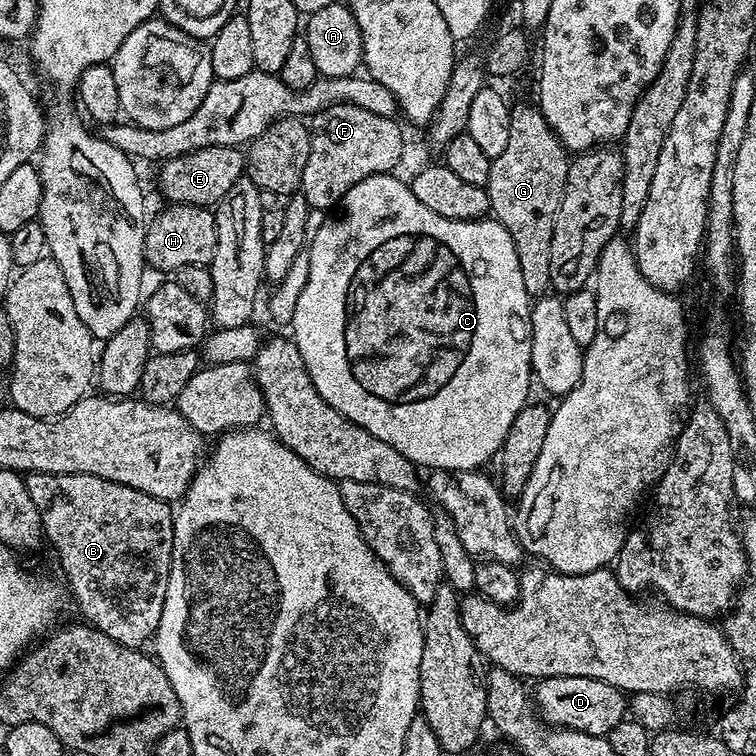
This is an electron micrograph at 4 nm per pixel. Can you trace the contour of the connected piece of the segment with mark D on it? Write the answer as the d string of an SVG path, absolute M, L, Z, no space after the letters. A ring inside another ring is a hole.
M551 676L539 681L535 688L534 703L541 717L553 726L577 728L586 734L607 736L610 729L626 718L625 693L601 680Z

